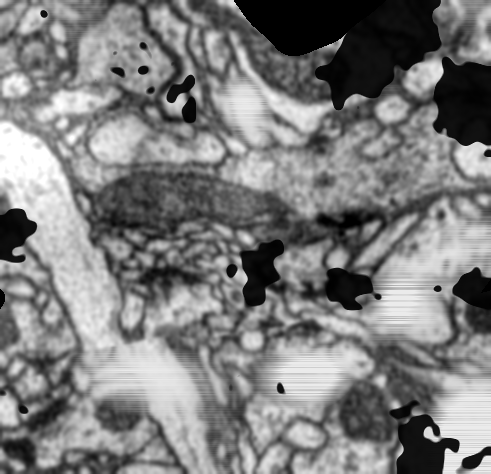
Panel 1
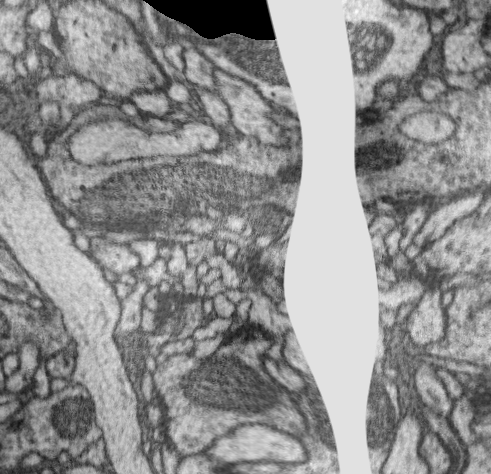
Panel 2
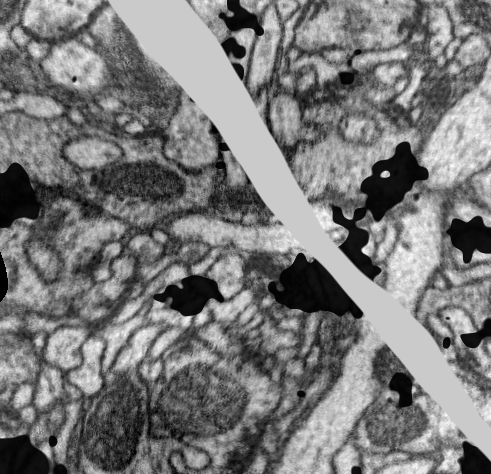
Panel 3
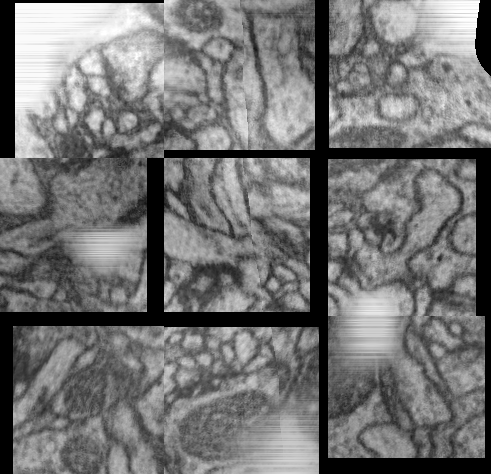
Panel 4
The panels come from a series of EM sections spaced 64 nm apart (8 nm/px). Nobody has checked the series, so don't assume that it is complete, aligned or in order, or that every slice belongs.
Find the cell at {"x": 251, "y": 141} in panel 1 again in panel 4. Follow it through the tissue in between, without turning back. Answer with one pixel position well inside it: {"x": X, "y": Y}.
{"x": 293, "y": 105}

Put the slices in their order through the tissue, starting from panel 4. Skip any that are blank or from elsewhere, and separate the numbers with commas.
4, 3, 2, 1

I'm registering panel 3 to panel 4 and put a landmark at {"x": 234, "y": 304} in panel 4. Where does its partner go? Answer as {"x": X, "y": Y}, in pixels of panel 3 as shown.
{"x": 246, "y": 282}

